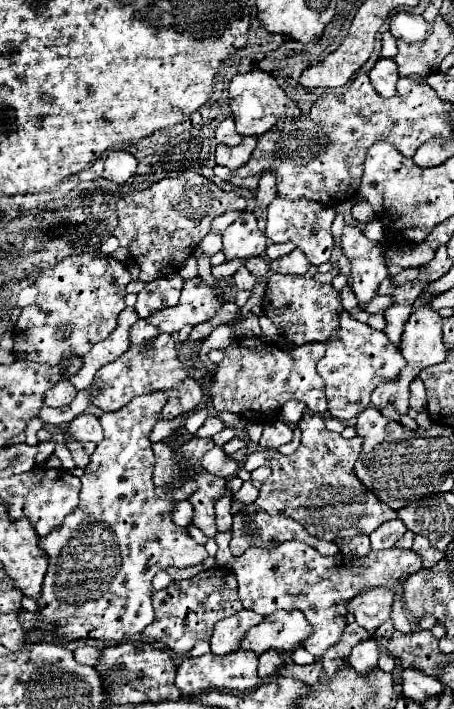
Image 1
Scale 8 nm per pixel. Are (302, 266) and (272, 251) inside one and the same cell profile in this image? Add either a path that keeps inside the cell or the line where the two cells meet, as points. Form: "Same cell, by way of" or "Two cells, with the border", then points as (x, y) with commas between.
Two cells, with the border (269, 262), (290, 254), (295, 248)

